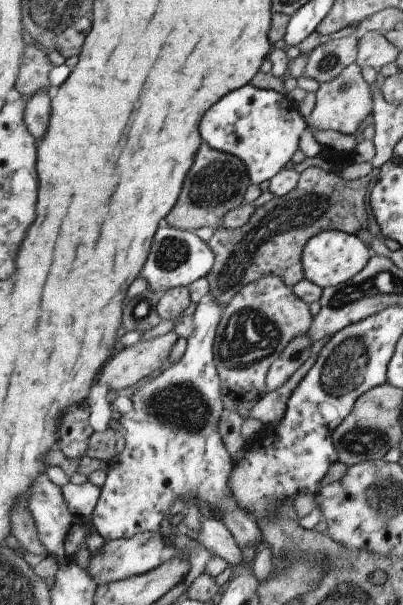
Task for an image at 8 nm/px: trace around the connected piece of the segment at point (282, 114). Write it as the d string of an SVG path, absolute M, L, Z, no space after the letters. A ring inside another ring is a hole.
M245 84L227 93L203 115L199 135L211 149L225 152L241 160L250 184L258 185L261 193L268 192L269 180L297 151L300 133L306 127L296 105L273 90L260 90Z

